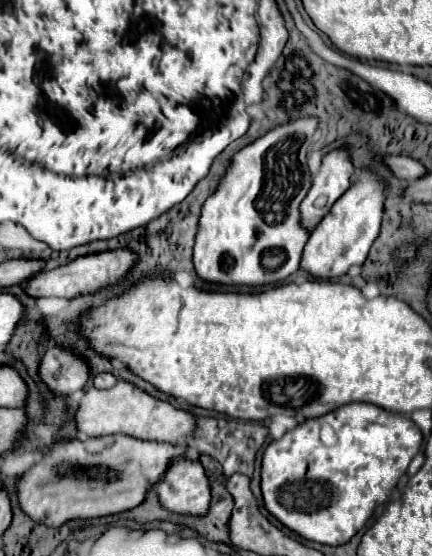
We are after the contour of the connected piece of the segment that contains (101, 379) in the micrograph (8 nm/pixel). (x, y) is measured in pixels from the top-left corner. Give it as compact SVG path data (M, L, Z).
M98 373L98 375L94 377L94 387L96 387L96 389L108 389L108 387L112 387L116 381L118 381L118 379L116 379L112 373Z

